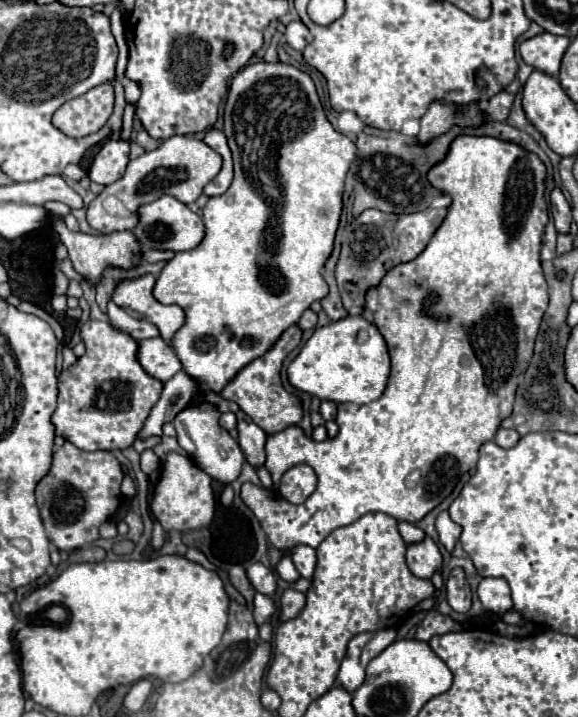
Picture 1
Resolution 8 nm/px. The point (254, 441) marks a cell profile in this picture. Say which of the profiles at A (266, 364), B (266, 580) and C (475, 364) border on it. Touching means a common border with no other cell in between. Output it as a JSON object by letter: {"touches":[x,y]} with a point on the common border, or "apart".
{"A":{"touches":[254,421]},"B":"apart","C":{"touches":[264,450]}}

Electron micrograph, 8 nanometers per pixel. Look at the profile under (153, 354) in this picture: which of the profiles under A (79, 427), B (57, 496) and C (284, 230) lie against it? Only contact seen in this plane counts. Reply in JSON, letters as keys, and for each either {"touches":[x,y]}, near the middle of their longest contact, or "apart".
{"A":{"touches":[143,368]},"B":"apart","C":{"touches":[176,355]}}

